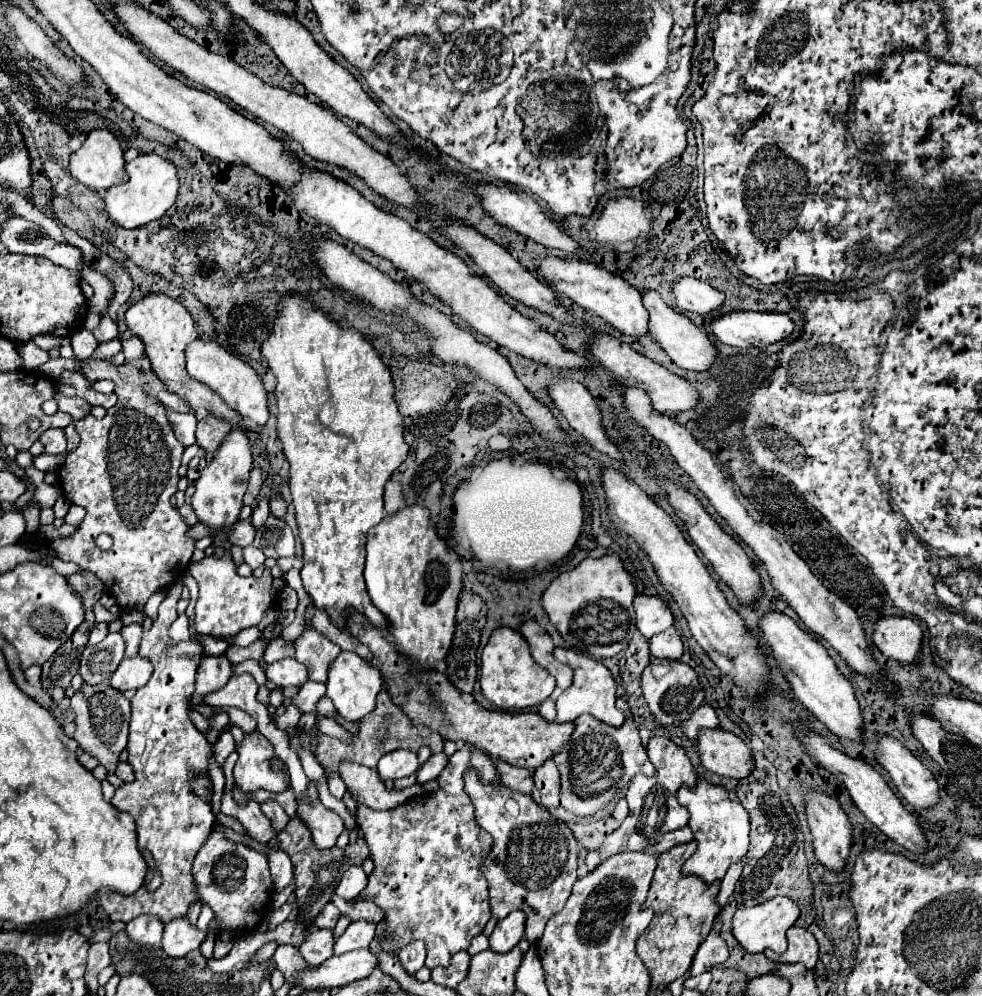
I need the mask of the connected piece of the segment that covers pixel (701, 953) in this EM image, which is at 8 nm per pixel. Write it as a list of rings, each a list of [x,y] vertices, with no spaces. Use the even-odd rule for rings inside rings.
[[[712,928],[712,932],[706,936],[706,940],[700,944],[694,964],[690,968],[690,976],[698,976],[702,972],[706,972],[706,968],[712,968],[716,964],[722,964],[728,958],[728,946],[724,942],[724,938],[716,932],[716,928]]]

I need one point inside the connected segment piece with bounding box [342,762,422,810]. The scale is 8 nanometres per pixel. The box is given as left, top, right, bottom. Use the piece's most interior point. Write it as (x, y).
(363, 783)

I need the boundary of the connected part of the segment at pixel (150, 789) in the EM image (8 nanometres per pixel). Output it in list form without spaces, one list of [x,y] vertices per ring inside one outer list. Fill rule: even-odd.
[[[174,582],[168,588],[168,596],[164,598],[164,602],[158,608],[158,618],[154,620],[152,628],[148,632],[142,634],[142,644],[140,644],[140,652],[144,658],[150,660],[154,672],[150,676],[150,680],[136,690],[136,694],[132,696],[132,720],[130,720],[130,738],[128,738],[128,762],[132,764],[134,772],[136,772],[136,780],[132,784],[122,784],[120,788],[116,788],[114,798],[110,800],[112,806],[120,812],[128,812],[134,820],[136,820],[136,828],[138,828],[138,840],[140,840],[140,850],[148,850],[152,852],[156,870],[162,876],[162,884],[156,890],[148,890],[148,884],[144,884],[138,892],[124,896],[120,892],[106,892],[100,894],[100,904],[104,908],[104,912],[110,916],[110,920],[122,920],[122,922],[130,922],[134,918],[134,914],[156,914],[164,920],[164,924],[168,924],[174,918],[186,918],[188,916],[188,908],[198,902],[196,896],[196,886],[192,880],[192,860],[196,858],[198,850],[202,848],[202,844],[208,840],[208,836],[212,834],[214,828],[214,814],[212,814],[212,806],[210,802],[202,800],[194,790],[192,790],[192,782],[198,776],[208,776],[210,772],[210,760],[216,760],[220,764],[220,768],[224,768],[226,758],[234,752],[234,738],[232,734],[226,730],[222,732],[222,736],[218,738],[216,744],[210,744],[204,734],[192,724],[192,720],[188,718],[188,698],[194,692],[194,678],[196,678],[196,670],[200,666],[200,654],[202,654],[202,646],[194,640],[188,642],[180,642],[174,648],[166,648],[168,644],[168,626],[176,620],[176,602],[180,600],[180,592],[182,592],[182,582]]]

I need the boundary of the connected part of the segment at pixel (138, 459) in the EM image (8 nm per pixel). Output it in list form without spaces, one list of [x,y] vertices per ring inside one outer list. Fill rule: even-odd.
[[[86,360],[82,374],[110,378],[116,384],[118,404],[102,420],[86,416],[74,422],[80,444],[66,452],[60,466],[60,484],[72,504],[86,508],[86,516],[74,534],[50,538],[48,546],[60,560],[94,572],[120,608],[142,608],[154,592],[178,578],[194,552],[194,542],[186,538],[188,524],[170,502],[180,480],[178,468],[184,446],[176,440],[164,408],[142,390],[144,374],[134,366]],[[100,532],[112,536],[114,546],[110,550],[96,546],[94,536]]]

